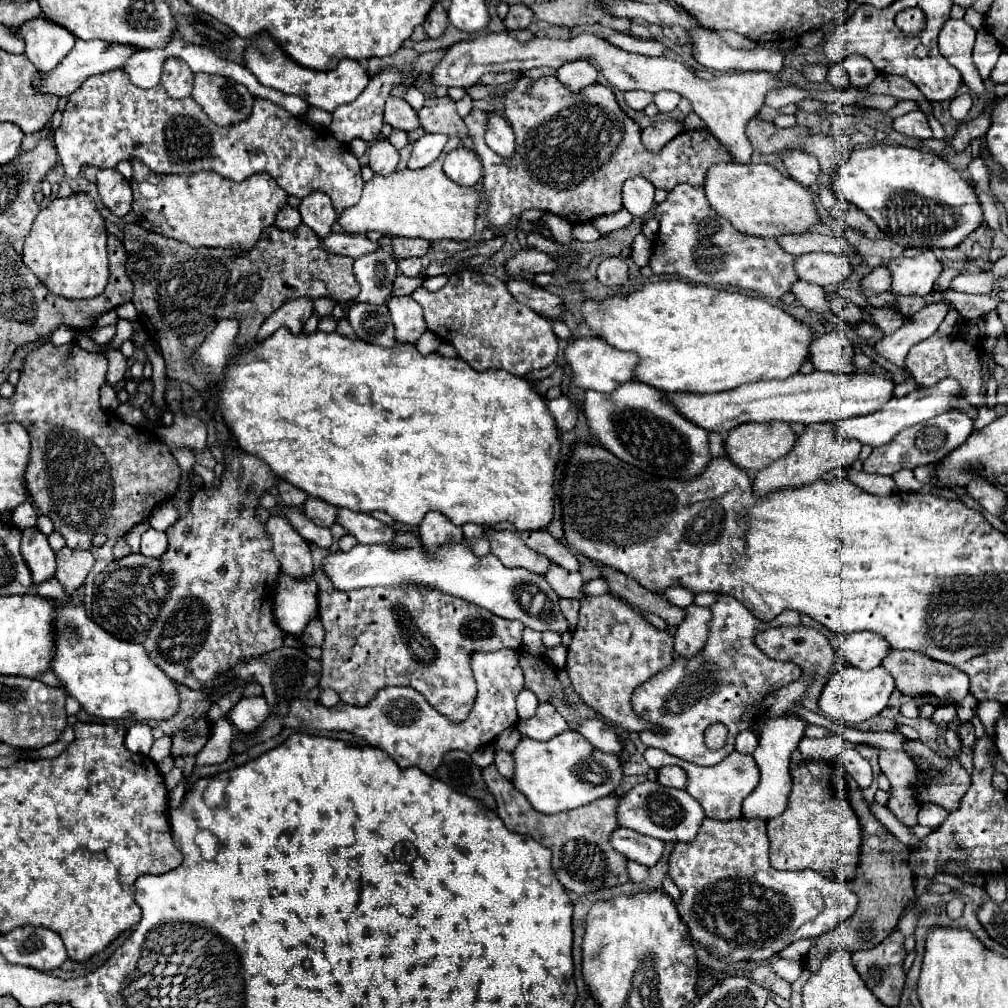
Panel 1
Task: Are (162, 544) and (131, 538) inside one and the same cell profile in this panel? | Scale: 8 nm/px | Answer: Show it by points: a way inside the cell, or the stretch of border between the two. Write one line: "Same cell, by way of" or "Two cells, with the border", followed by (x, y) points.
Two cells, with the border (140, 553), (142, 534), (144, 534), (144, 532), (146, 532), (146, 530), (148, 530), (148, 528), (151, 527)

